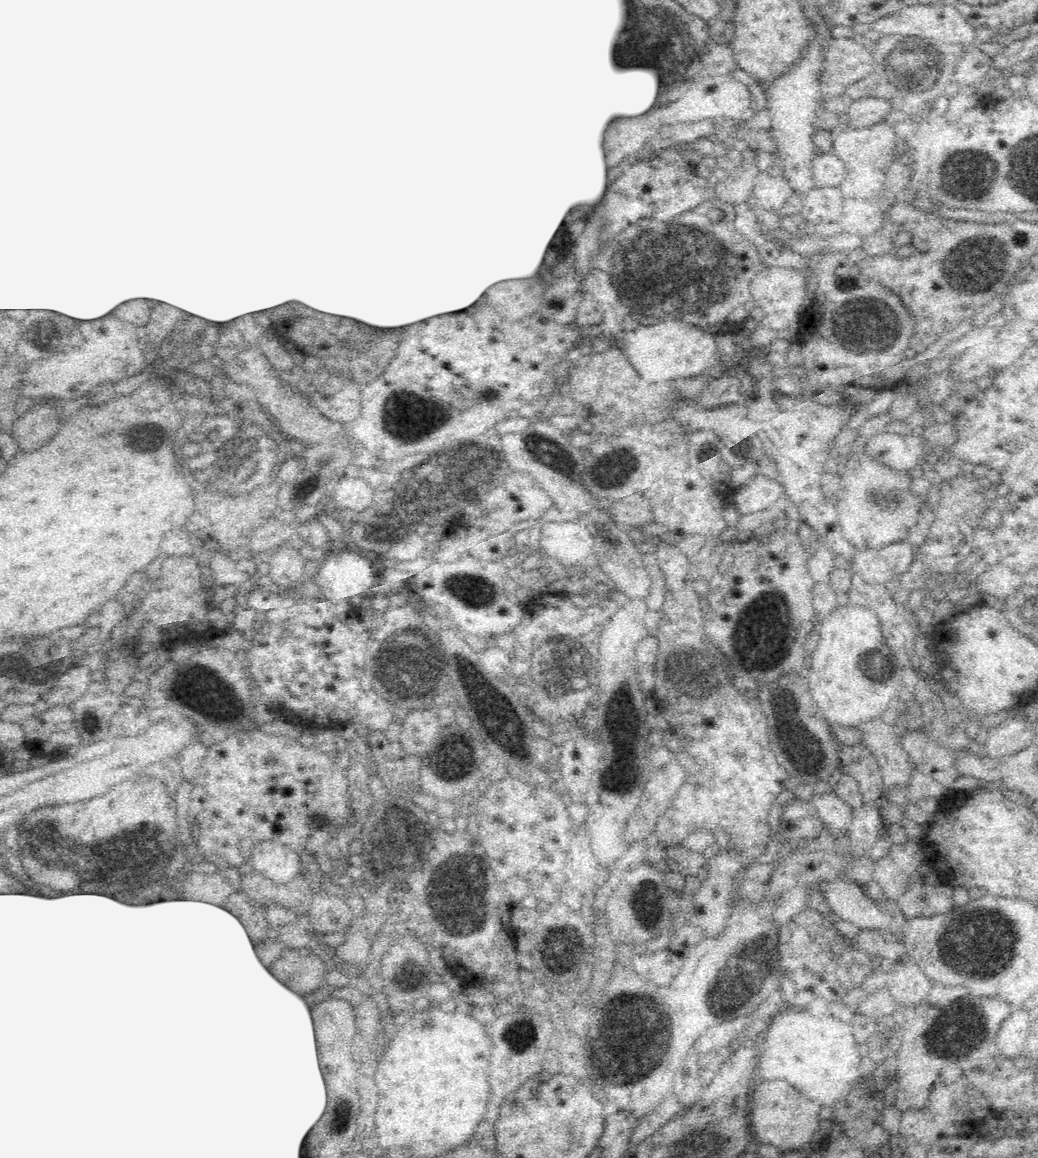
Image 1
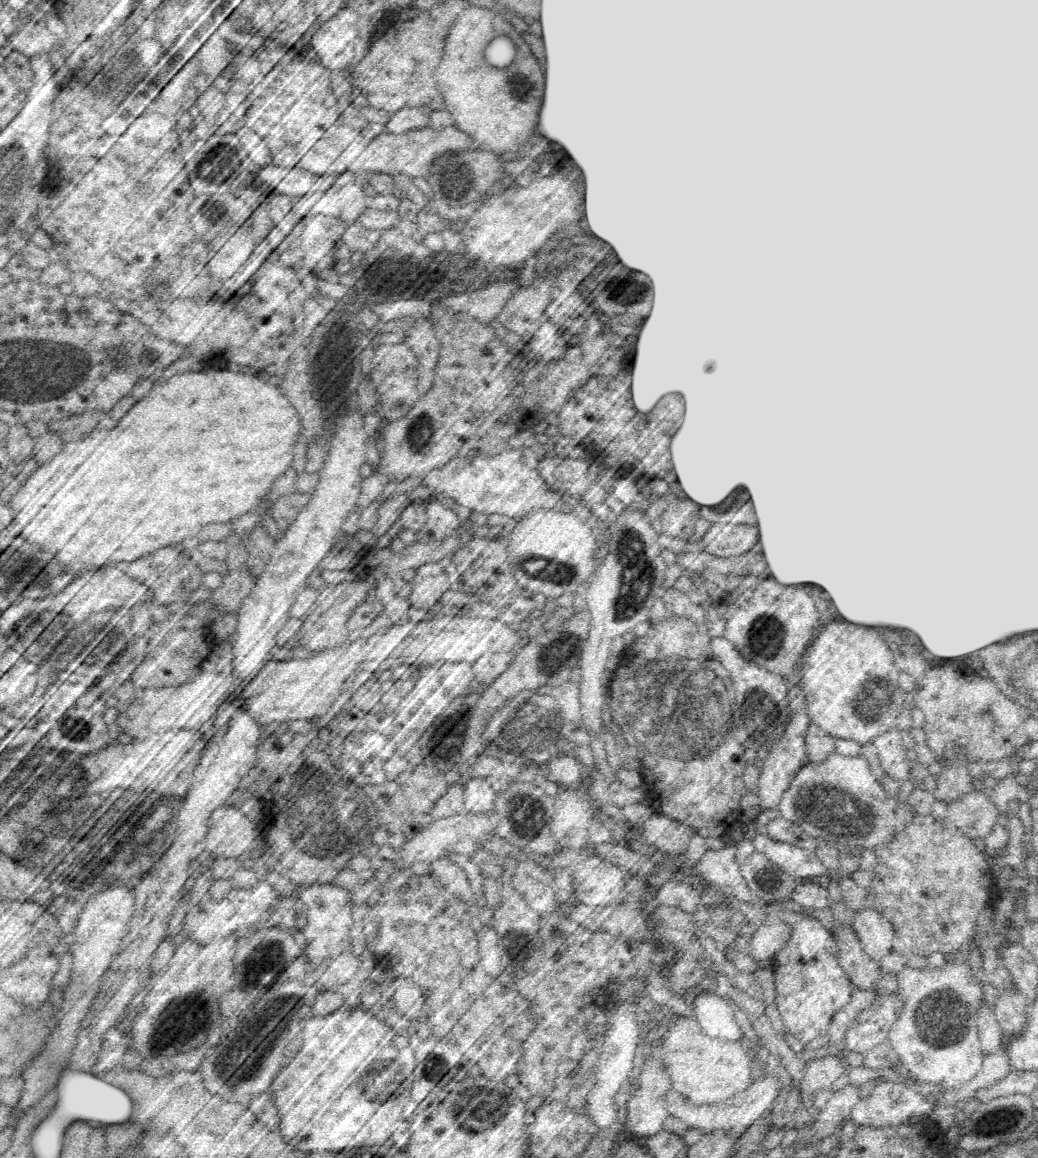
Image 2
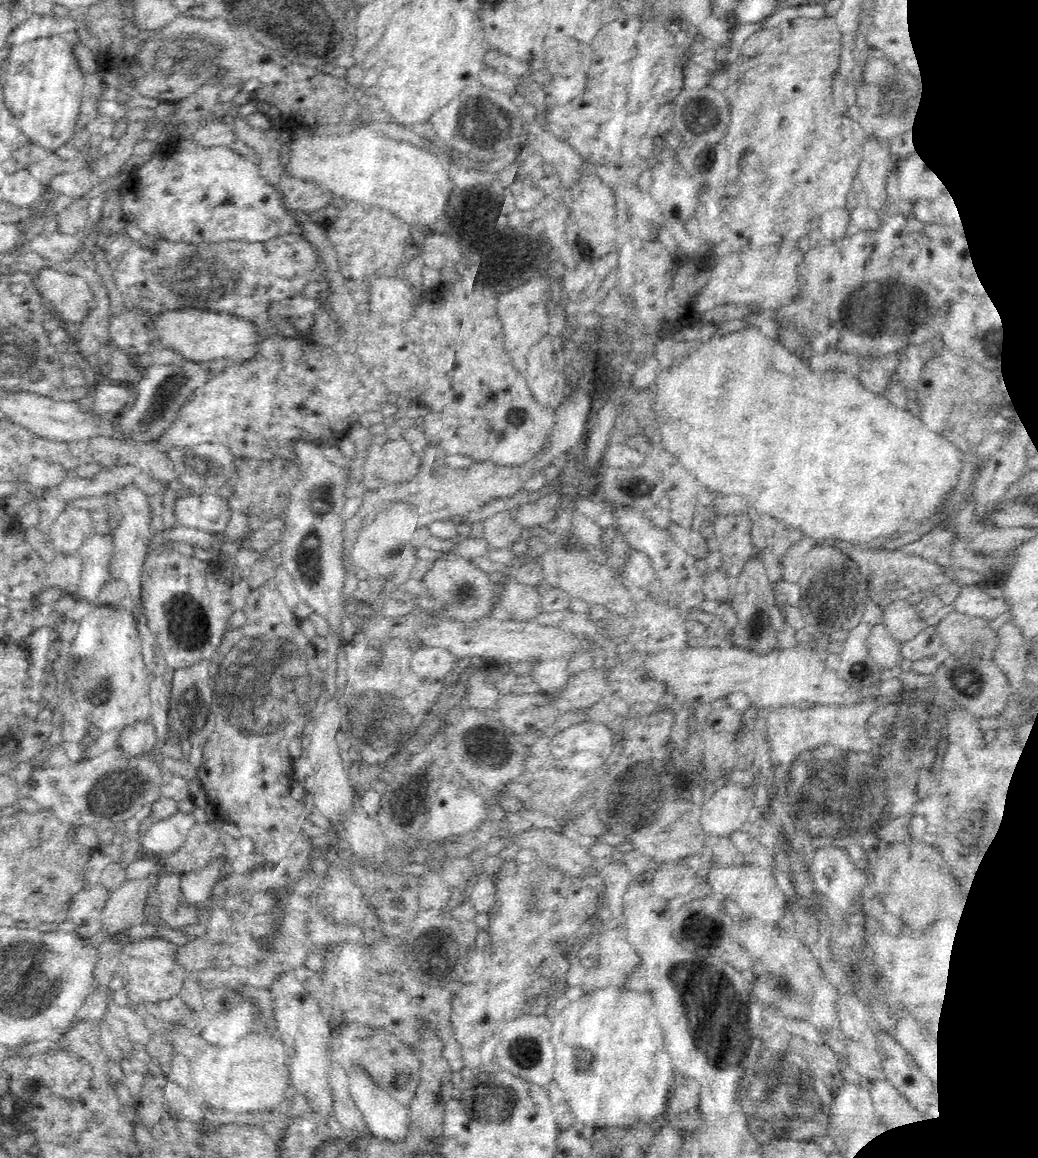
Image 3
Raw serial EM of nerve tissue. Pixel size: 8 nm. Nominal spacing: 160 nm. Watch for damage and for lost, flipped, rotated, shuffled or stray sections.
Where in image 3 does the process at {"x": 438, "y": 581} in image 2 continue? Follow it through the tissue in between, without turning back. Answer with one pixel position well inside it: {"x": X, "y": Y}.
{"x": 522, "y": 601}

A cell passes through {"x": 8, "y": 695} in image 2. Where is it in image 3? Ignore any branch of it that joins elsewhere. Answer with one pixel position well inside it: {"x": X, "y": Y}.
{"x": 899, "y": 617}

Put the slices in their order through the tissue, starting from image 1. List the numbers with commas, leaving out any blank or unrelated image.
1, 3, 2

